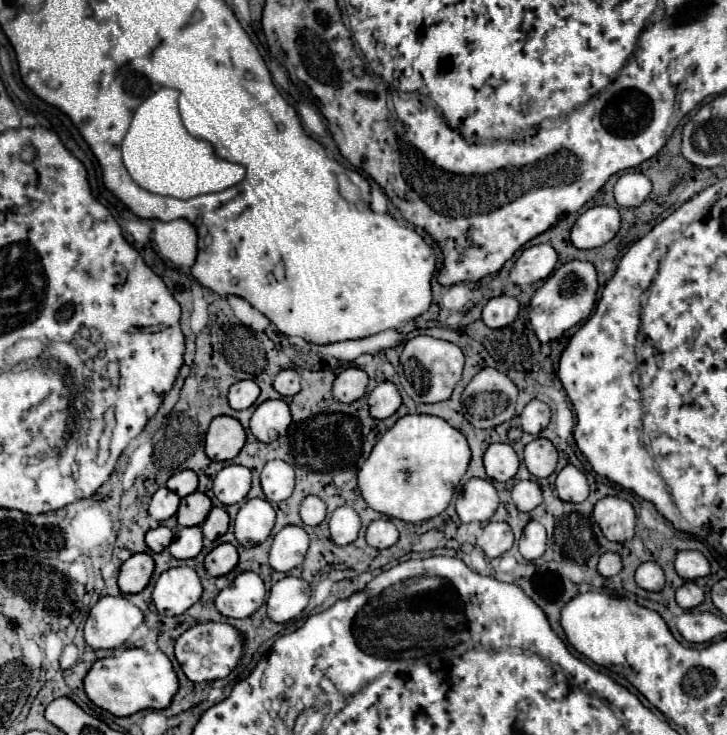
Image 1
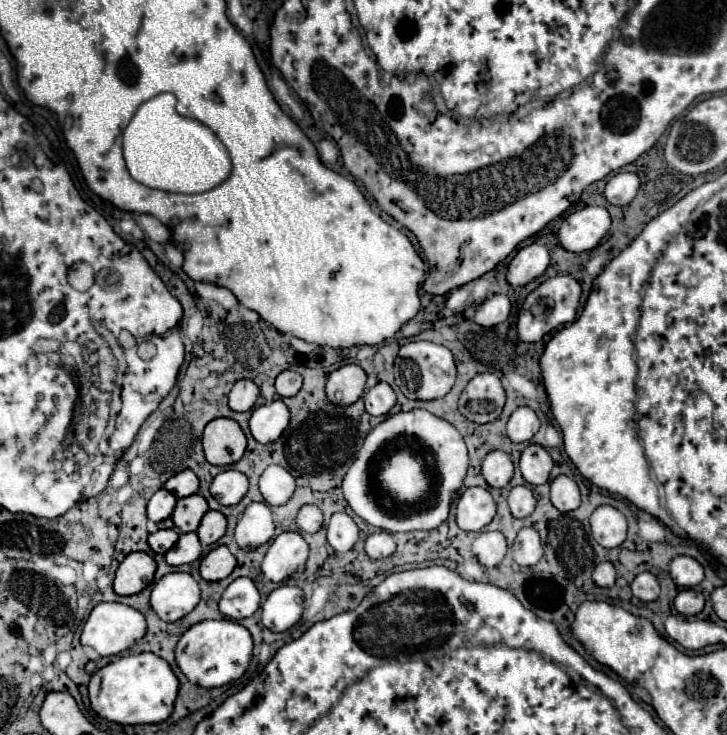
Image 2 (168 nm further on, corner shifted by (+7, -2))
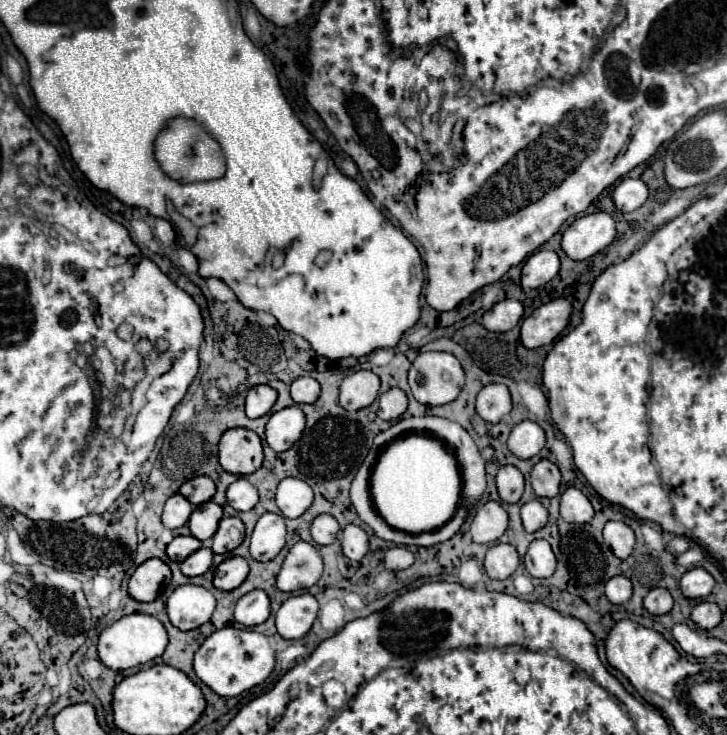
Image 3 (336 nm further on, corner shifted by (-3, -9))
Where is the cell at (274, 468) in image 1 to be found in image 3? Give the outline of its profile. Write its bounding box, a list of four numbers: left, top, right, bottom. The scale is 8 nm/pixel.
[276,477,314,519]

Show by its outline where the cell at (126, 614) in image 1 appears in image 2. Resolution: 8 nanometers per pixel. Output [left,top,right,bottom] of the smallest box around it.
[80,602,146,656]

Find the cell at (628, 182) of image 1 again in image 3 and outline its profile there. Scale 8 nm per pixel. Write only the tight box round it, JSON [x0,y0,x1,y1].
[612,179,648,213]

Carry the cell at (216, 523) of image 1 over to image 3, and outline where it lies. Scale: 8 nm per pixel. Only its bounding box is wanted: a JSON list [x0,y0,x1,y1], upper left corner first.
[208,517,244,553]

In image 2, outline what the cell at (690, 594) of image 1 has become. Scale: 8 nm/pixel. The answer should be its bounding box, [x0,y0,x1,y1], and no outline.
[674,590,704,616]

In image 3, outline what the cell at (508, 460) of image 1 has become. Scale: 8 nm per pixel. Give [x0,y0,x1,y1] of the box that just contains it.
[496,465,524,503]

